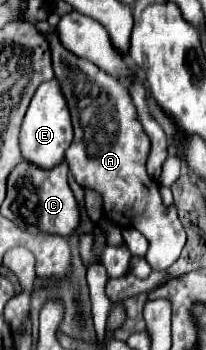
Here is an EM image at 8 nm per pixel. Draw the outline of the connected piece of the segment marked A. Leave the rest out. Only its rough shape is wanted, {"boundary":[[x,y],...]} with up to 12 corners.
{"boundary":[[44,33],[74,127],[70,173],[166,271],[186,243],[146,173],[126,85]]}

